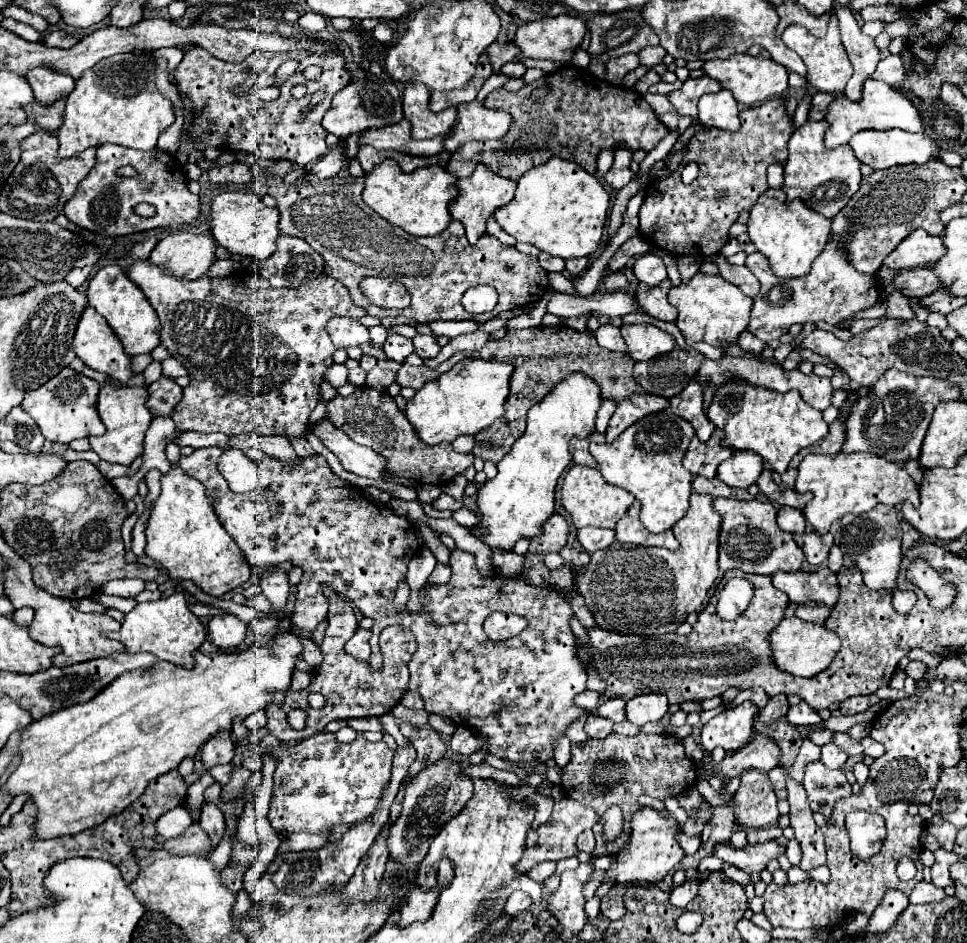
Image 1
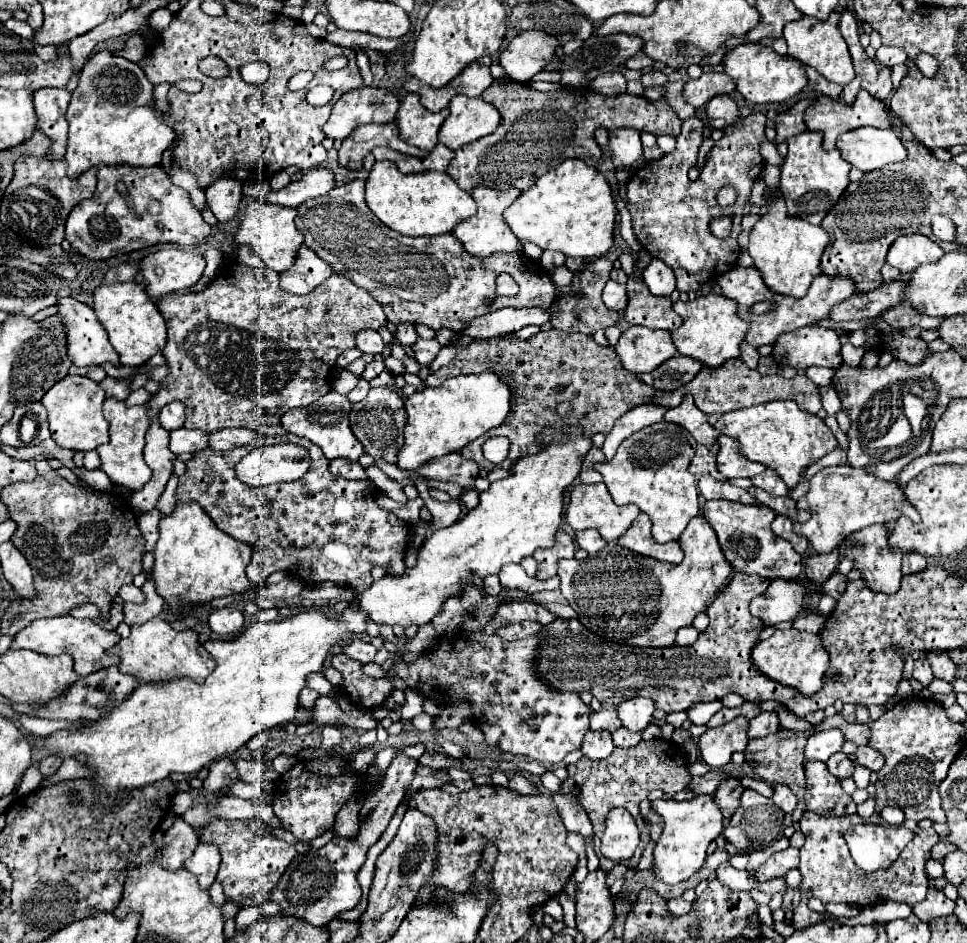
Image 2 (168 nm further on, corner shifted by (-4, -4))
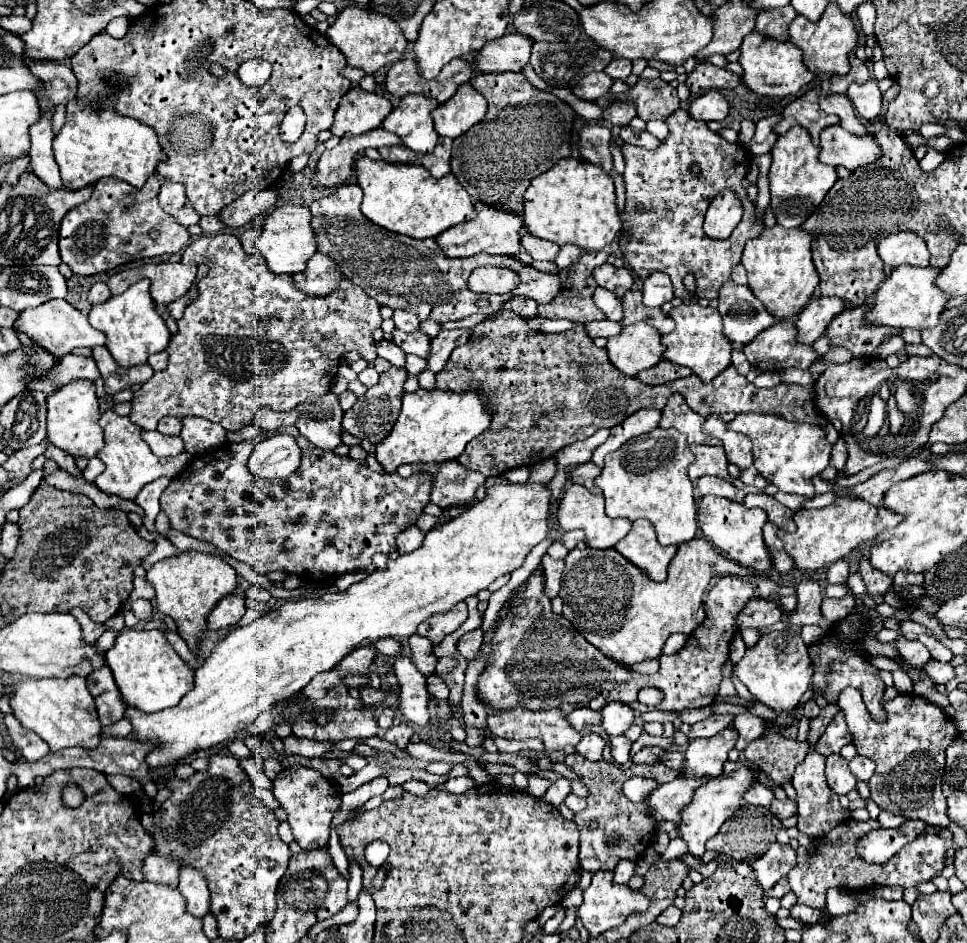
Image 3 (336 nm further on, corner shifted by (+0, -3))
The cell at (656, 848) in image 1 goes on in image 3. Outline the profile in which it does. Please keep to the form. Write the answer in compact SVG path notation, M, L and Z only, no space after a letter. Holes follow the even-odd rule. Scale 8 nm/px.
M727 762L723 766L723 774L717 776L717 778L711 778L709 782L701 784L695 794L693 794L693 800L691 804L687 804L683 810L681 810L681 820L677 822L677 832L679 832L679 838L685 840L687 844L687 852L695 858L701 858L703 852L705 852L705 842L709 838L713 838L719 828L723 826L723 822L733 816L733 812L739 808L739 802L745 794L745 790L755 782L757 778L757 772L753 768L747 768L743 766L741 762Z

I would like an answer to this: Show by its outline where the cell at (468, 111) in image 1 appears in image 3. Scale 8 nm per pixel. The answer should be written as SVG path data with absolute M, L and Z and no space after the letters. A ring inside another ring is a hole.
M463 84L453 98L439 104L431 114L439 136L457 138L485 118L487 100L471 84Z

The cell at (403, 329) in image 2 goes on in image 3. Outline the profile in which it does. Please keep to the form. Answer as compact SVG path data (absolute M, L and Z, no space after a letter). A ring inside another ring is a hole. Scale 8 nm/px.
M397 310L397 312L393 314L393 322L395 322L395 326L397 326L399 330L403 330L403 332L415 332L415 330L419 328L417 316L415 316L413 312L407 312L407 310Z

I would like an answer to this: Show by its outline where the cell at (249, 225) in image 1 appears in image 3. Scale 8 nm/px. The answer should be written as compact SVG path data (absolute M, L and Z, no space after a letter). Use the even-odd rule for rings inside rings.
M285 204L273 210L273 214L267 214L263 218L263 228L257 238L257 248L261 250L263 258L267 260L267 266L275 274L295 274L305 270L307 260L315 254L315 238L311 228L311 212L307 206L295 206Z

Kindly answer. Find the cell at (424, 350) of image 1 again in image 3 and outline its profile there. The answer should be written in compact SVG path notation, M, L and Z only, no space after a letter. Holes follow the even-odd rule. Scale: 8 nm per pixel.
M393 330L393 342L405 352L405 354L415 354L421 358L429 358L431 352L431 338L427 334L423 334L421 330L417 332L401 332L401 330Z

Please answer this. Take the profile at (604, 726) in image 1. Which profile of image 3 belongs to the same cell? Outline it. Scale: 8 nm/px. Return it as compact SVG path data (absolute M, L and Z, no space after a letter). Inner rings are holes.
M587 734L581 738L581 742L575 746L575 750L587 758L587 760L601 760L605 748L605 740L599 734Z

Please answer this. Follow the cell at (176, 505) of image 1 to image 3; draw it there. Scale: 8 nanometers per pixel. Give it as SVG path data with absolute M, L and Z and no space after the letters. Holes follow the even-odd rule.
M185 550L177 556L165 558L157 562L151 570L147 570L145 580L155 588L157 596L157 610L171 616L177 624L177 630L181 638L193 648L207 630L207 616L215 608L215 604L233 594L237 590L237 574L235 570L223 560L219 552L197 552L197 550Z

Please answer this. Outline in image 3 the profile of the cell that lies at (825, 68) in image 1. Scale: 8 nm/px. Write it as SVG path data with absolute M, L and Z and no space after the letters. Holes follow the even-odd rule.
M835 2L829 4L829 8L825 8L823 16L819 22L809 22L803 16L797 16L789 28L787 28L789 40L793 46L797 46L803 52L803 62L809 68L809 72L821 76L821 74L847 74L849 72L849 54L855 50L857 44L857 30L855 24L849 16L841 14L841 10L837 8Z

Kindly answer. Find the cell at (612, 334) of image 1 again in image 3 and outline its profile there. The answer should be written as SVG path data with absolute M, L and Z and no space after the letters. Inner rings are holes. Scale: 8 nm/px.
M601 320L601 322L593 322L589 326L585 326L589 336L591 338L597 338L597 336L605 336L605 338L611 338L611 336L617 336L621 332L621 324L619 322L613 322L613 320Z

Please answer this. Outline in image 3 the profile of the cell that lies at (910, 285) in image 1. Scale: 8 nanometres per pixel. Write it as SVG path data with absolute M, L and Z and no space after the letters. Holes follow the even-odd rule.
M819 298L815 302L809 302L799 314L797 314L797 330L799 340L805 344L813 344L825 328L833 322L833 316L839 316L845 312L845 300L841 298Z

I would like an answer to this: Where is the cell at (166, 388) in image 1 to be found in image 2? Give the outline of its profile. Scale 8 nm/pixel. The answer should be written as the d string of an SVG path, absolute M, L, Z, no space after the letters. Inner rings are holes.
M169 403L167 407L161 409L159 413L159 421L161 421L161 427L167 429L167 431L175 431L175 429L181 429L183 427L183 421L185 421L185 407L183 403Z

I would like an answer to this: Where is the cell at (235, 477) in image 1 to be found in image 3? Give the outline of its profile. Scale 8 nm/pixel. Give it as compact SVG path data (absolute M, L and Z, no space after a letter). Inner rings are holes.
M275 434L261 440L249 458L249 470L257 478L285 478L299 470L301 448L289 434Z

